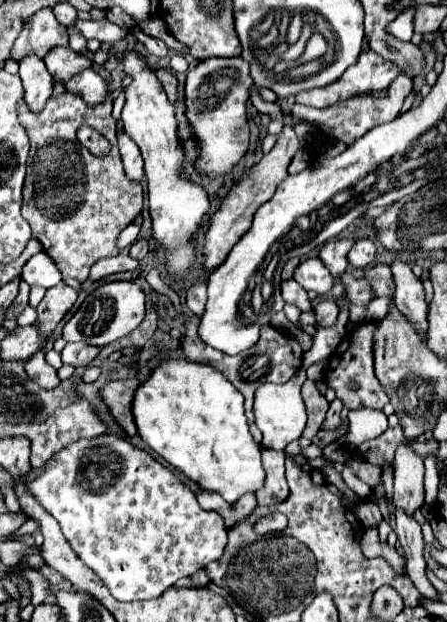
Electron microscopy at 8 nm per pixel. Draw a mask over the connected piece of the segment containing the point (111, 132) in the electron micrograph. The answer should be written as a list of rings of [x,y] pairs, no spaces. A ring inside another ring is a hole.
[[[112,80],[108,84],[106,102],[98,106],[90,106],[84,102],[80,94],[64,92],[60,96],[50,96],[42,114],[34,114],[26,102],[18,102],[18,120],[26,128],[26,134],[30,138],[30,158],[26,162],[26,182],[24,182],[24,202],[22,202],[22,216],[32,228],[32,236],[38,238],[38,242],[44,246],[44,252],[56,262],[64,278],[76,278],[86,280],[90,266],[98,258],[116,256],[116,238],[122,228],[126,228],[142,210],[142,186],[130,182],[124,176],[120,152],[118,152],[118,140],[116,140],[116,120],[112,118]],[[78,126],[90,126],[104,134],[108,142],[112,144],[112,150],[104,158],[96,158],[88,152],[88,148],[80,146],[76,140]]]

